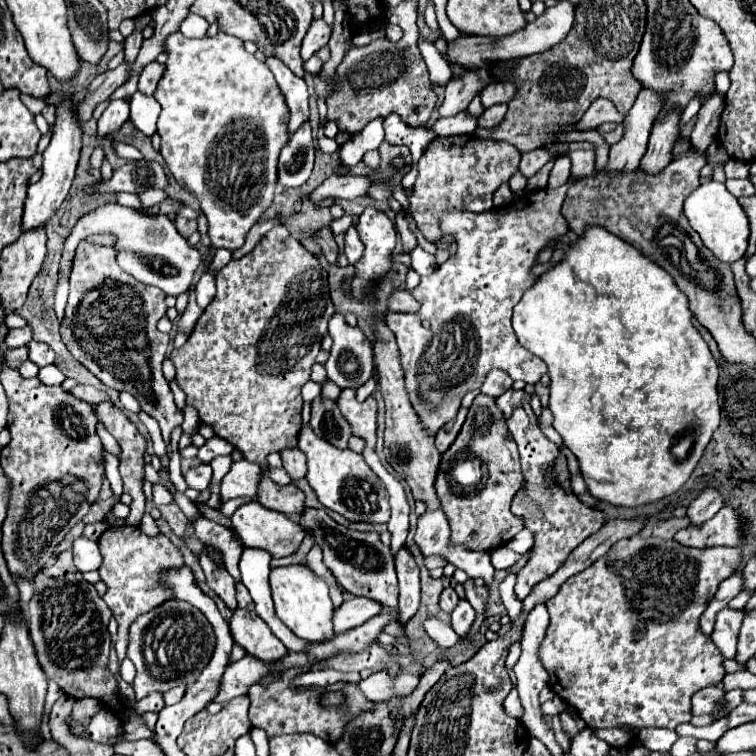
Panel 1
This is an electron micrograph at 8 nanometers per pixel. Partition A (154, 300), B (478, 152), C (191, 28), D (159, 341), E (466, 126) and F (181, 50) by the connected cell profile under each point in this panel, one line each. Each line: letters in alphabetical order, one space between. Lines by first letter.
A D
B
C
E
F

